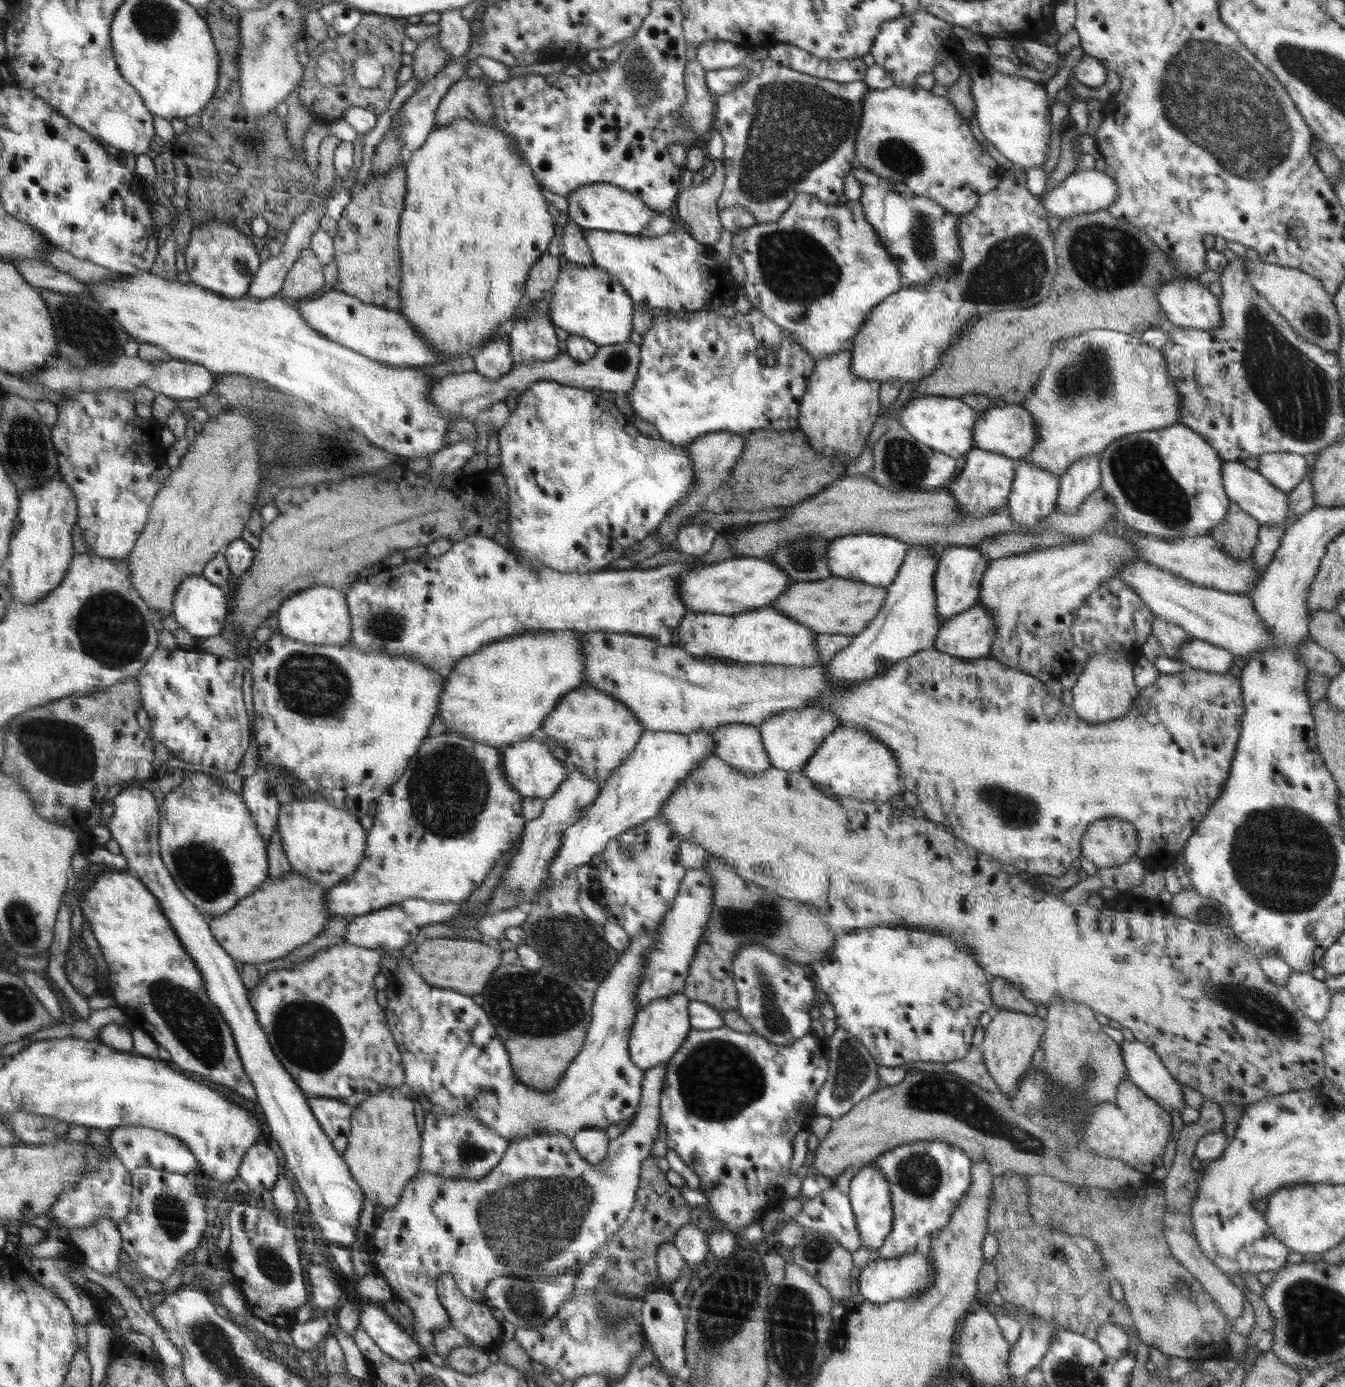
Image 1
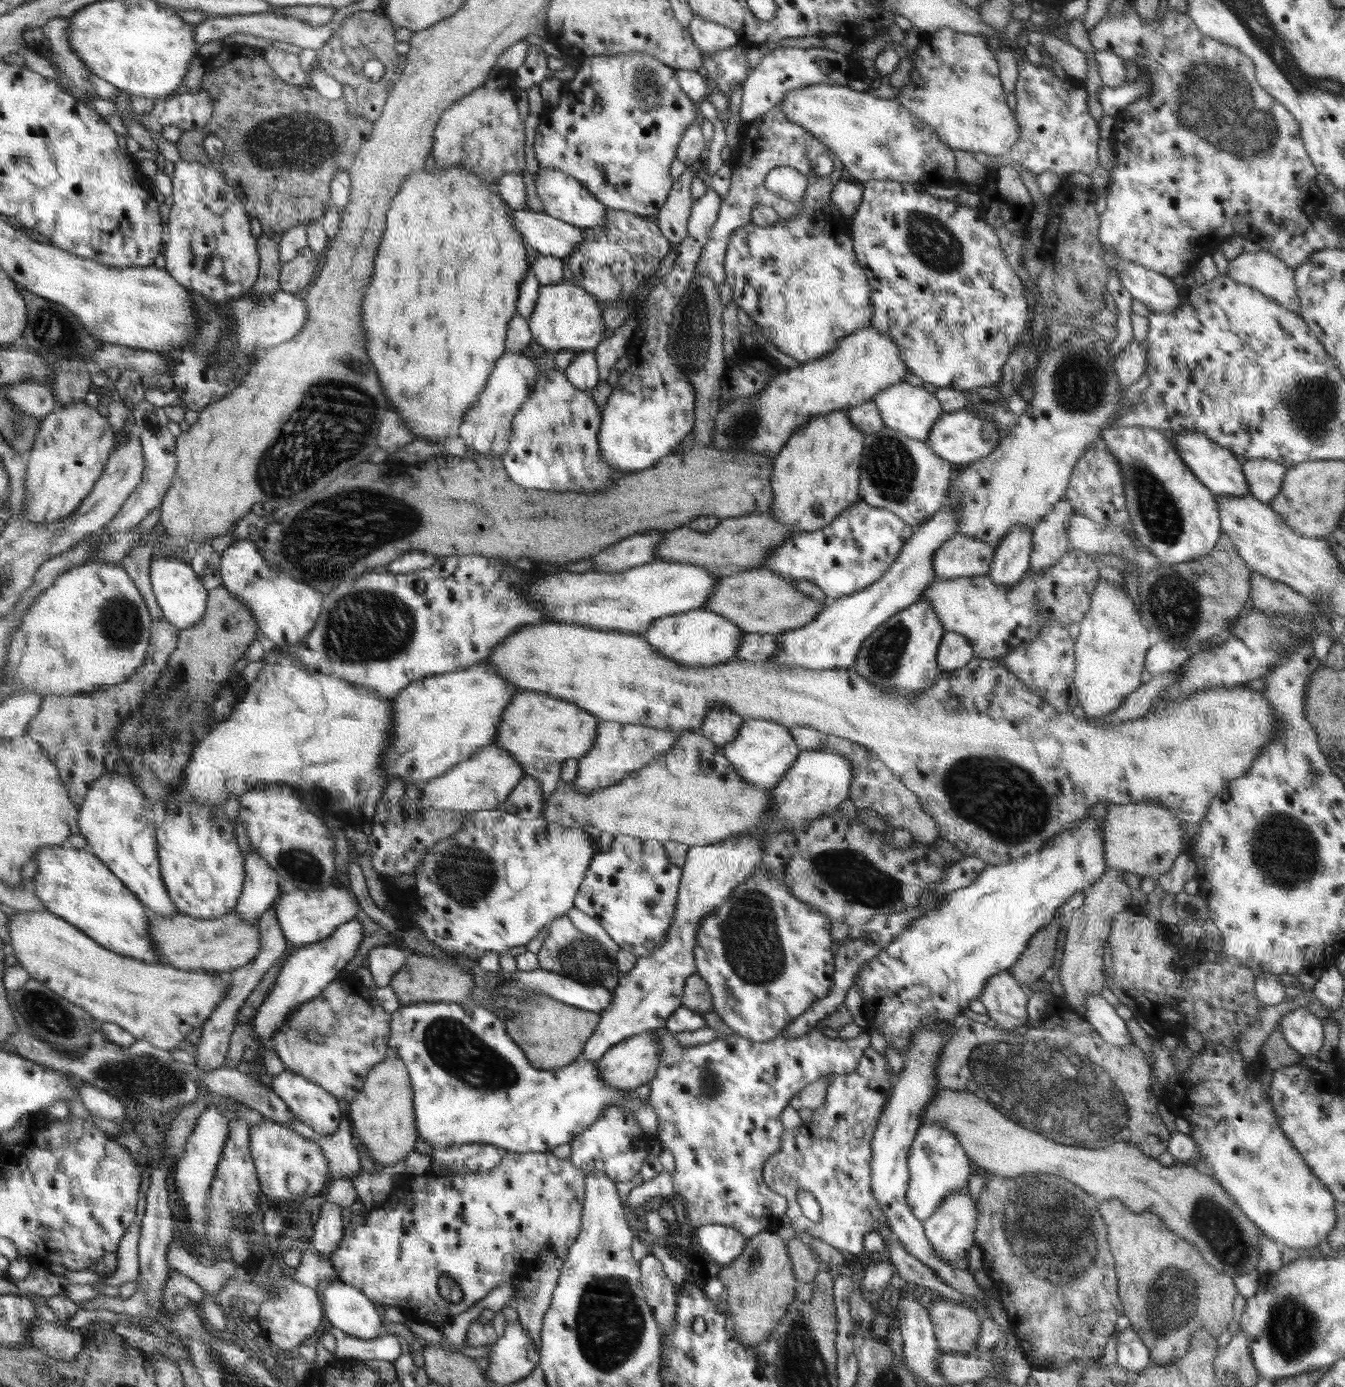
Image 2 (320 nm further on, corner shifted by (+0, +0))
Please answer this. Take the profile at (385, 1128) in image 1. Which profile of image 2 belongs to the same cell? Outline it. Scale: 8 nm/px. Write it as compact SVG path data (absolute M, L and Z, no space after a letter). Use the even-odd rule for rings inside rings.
M396 1055L391 1056L372 1068L364 1090L350 1103L347 1118L354 1126L354 1138L362 1141L374 1163L382 1168L400 1162L414 1148L416 1142L416 1122L412 1106L413 1084L410 1082L405 1061Z

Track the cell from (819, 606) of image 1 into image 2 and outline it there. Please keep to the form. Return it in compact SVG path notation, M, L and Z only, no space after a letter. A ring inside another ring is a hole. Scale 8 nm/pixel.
M762 567L720 576L713 586L710 600L706 600L705 609L724 616L745 633L767 633L778 636L810 624L818 614L822 614L826 605L816 603L814 598L798 591L790 580Z

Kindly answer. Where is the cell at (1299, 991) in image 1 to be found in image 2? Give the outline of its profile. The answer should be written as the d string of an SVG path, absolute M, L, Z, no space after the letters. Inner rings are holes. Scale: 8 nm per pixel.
M1298 1006L1279 1021L1282 1034L1295 1052L1304 1057L1316 1056L1322 1048L1323 1029L1321 1020L1305 1007Z

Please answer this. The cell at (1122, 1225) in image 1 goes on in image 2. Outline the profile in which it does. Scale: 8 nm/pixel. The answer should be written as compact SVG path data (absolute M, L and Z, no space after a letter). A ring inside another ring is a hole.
M1113 1198L1100 1201L1099 1214L1108 1226L1108 1244L1117 1272L1117 1293L1136 1334L1148 1348L1153 1364L1168 1365L1188 1352L1193 1334L1200 1329L1212 1336L1227 1331L1234 1316L1234 1298L1239 1292L1231 1276L1216 1272L1185 1238L1170 1230L1160 1217L1145 1211L1134 1213L1128 1210L1120 1200Z

